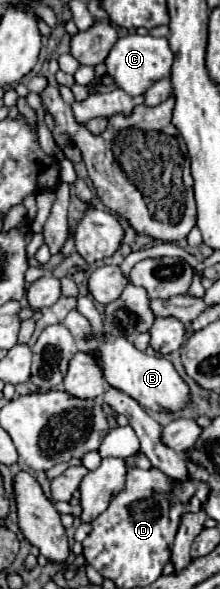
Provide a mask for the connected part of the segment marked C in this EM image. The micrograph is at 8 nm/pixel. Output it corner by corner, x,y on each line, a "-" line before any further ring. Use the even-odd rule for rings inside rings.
137,33
119,37
105,59
107,75
115,81
117,87
127,91
129,95
143,95
155,81
169,77
171,63
173,63
173,53
171,53
169,41
165,37
137,35

